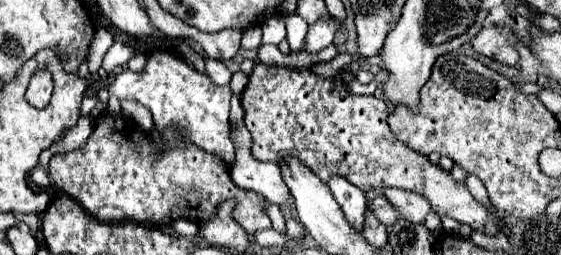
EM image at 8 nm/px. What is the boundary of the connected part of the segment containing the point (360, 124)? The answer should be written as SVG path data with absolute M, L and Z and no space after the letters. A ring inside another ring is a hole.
M258 63L252 71L252 77L242 93L242 105L246 115L244 123L252 135L252 157L260 161L270 161L280 165L280 157L296 157L305 166L316 173L324 183L332 175L346 177L352 185L356 185L362 191L368 191L372 187L384 189L384 187L400 187L410 189L420 195L424 195L434 213L448 215L460 223L466 223L474 231L496 235L500 231L498 219L492 215L492 211L484 205L480 205L471 193L468 193L466 183L456 181L448 171L440 169L440 165L432 163L428 157L404 147L396 135L390 131L388 125L388 107L378 97L356 97L348 91L346 83L342 79L334 77L320 77L312 73L310 69L290 69L290 67L278 67L278 65L266 65ZM268 127L274 127L274 135L268 135Z

